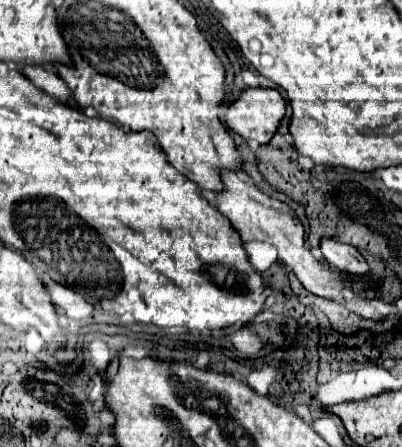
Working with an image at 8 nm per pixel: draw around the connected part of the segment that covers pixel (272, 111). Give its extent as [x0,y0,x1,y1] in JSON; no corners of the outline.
[225,87,285,145]

